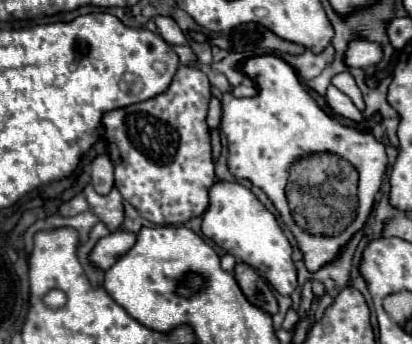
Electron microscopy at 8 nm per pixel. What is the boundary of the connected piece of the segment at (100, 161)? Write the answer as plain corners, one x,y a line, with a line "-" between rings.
98,155
90,163
91,184
99,195
107,195
114,187
114,165
108,155

